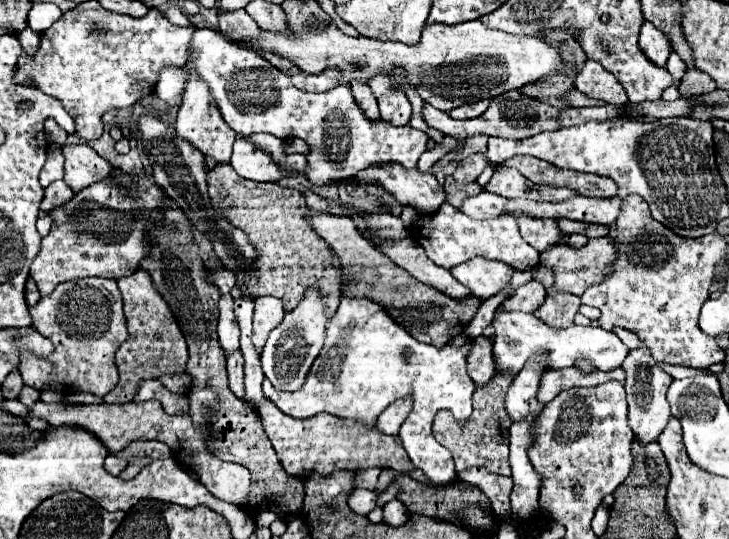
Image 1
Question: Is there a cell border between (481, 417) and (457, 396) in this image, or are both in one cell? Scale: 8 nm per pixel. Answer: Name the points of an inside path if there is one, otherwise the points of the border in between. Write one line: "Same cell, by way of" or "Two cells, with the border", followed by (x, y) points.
Two cells, with the border (465, 419), (468, 419), (473, 412), (474, 388)

